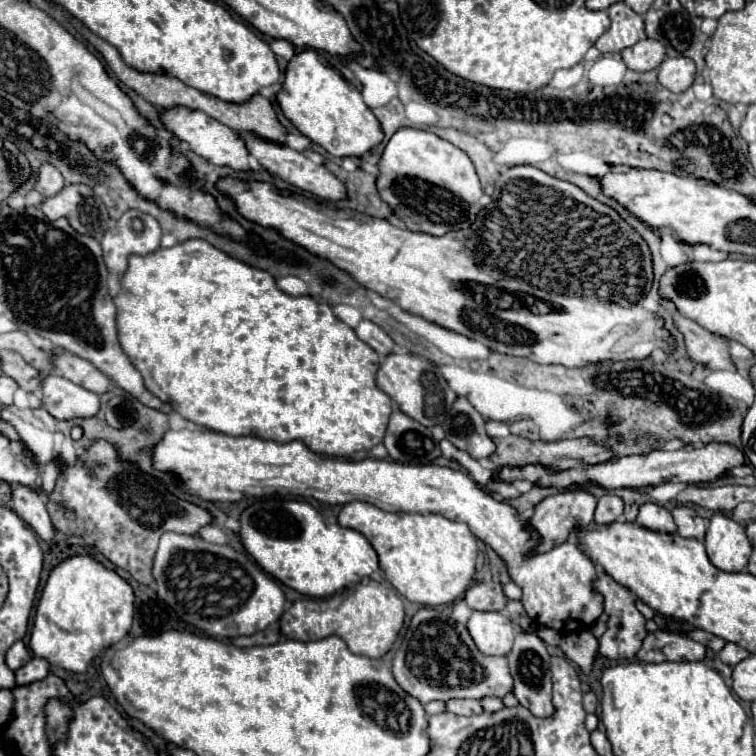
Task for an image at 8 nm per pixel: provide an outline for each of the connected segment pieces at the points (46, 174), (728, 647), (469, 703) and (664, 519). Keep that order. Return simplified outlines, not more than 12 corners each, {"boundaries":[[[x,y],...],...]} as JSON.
{"boundaries":[[[54,165],[40,167],[36,191],[54,197],[66,181]],[[726,643],[718,657],[734,667],[750,653],[736,643]],[[452,699],[446,709],[456,715],[480,715],[480,701]],[[644,503],[638,525],[676,533],[672,513],[656,503]]]}

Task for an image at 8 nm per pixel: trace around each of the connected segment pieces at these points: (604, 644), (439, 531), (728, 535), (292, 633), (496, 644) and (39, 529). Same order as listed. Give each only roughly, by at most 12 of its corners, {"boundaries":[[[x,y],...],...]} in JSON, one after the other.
{"boundaries":[[[604,571],[594,591],[610,617],[598,651],[632,659],[642,647],[646,619],[636,597]],[[352,501],[338,515],[408,601],[456,601],[489,559],[466,523]],[[722,513],[704,545],[712,565],[744,571],[752,553],[744,527]],[[356,583],[298,599],[286,639],[342,637],[356,655],[390,651],[404,623],[396,589]],[[474,611],[468,631],[484,655],[508,655],[512,621]],[[24,485],[12,487],[14,511],[42,541],[54,539],[46,501]]]}

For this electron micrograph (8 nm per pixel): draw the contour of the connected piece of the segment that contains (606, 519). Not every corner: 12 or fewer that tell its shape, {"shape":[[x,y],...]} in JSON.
{"shape":[[608,493],[598,499],[596,525],[622,517],[622,499]]}

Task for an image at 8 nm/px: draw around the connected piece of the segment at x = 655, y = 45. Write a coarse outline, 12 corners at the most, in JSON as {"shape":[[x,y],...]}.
{"shape":[[642,39],[622,51],[632,71],[652,71],[666,59],[656,39]]}

